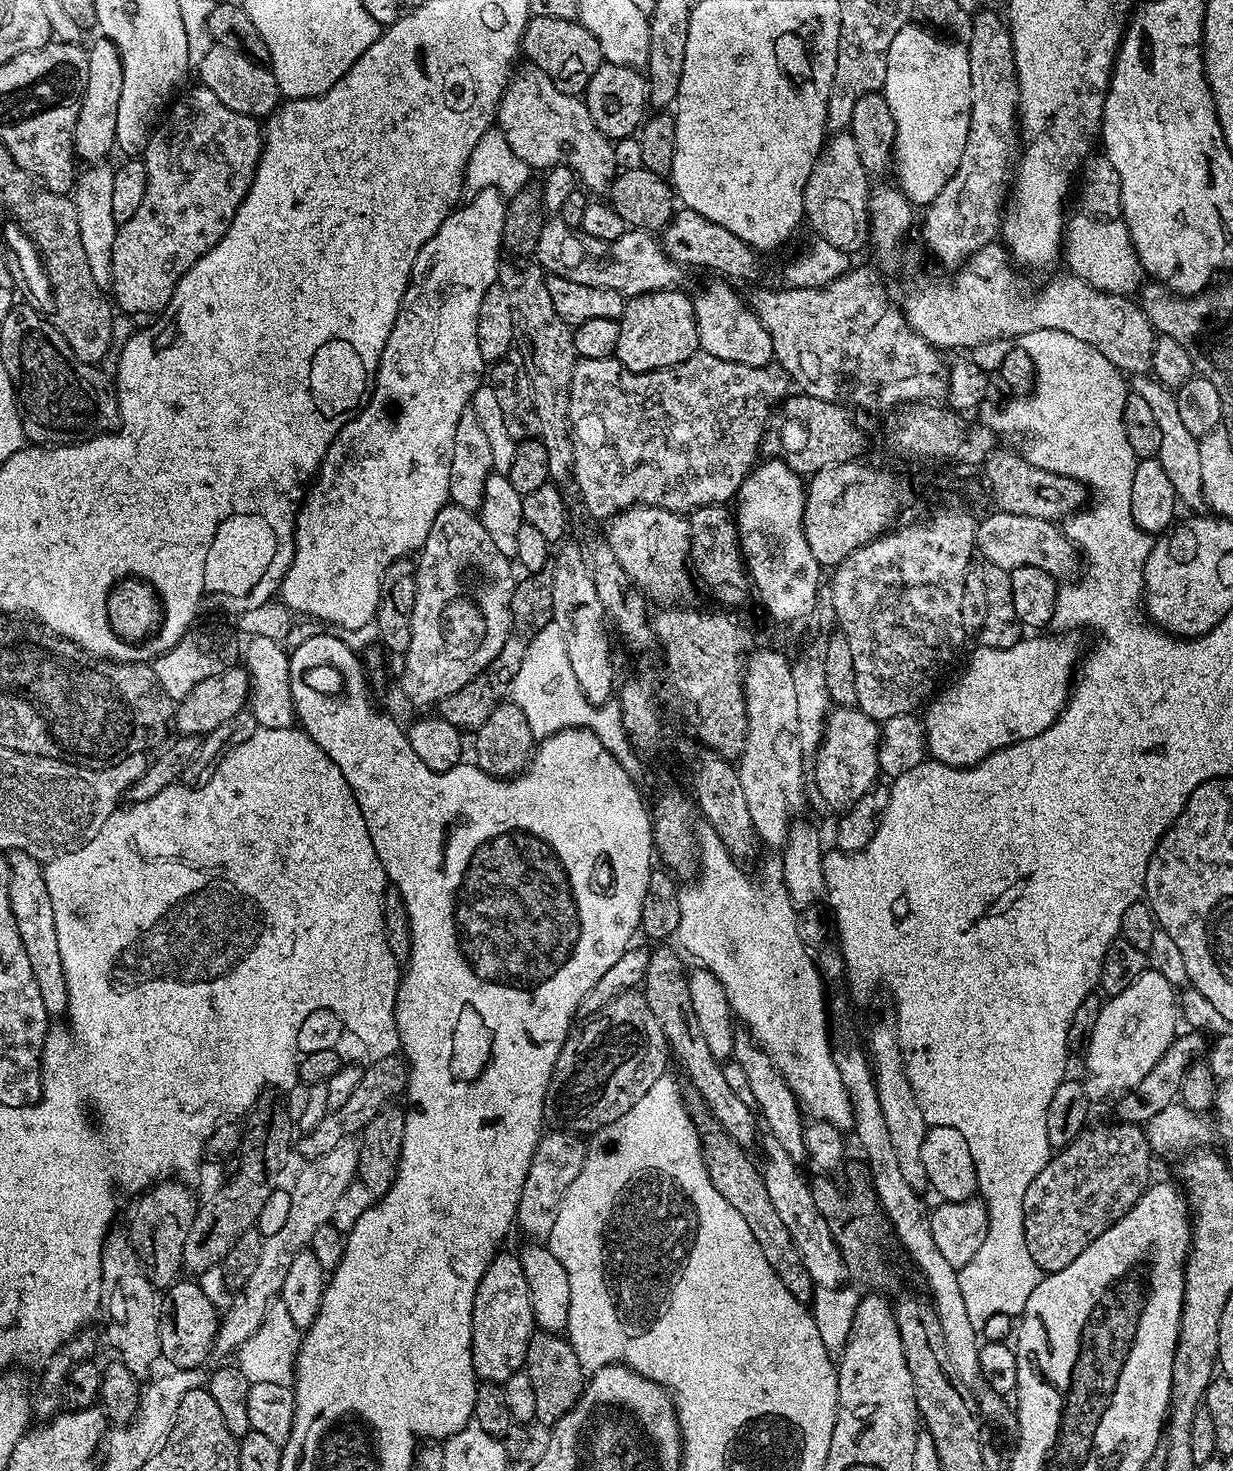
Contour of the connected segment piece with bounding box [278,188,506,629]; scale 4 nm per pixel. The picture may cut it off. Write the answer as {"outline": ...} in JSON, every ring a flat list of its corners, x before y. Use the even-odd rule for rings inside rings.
{"outline":[[487,188,475,193,471,198,473,200,469,204,464,202,453,208,442,222,442,226,438,226,434,238,430,238,430,242,426,242,426,246,418,250,412,277,408,289,404,292,404,301,394,322,394,330,390,330,390,338,386,338,386,350,382,350,382,358,378,362,372,396,352,420,346,422,346,426,342,426,334,442,330,442,324,461,320,464,320,471,316,473,310,487,304,493,303,500,300,501,296,514,296,533,292,536,294,554,278,593,279,599,292,614,301,612,301,617,311,618,316,622,325,620,328,624,336,624,337,629,360,628,373,623,379,608,379,584,387,568,395,560,419,553,426,542,426,534,430,534,434,526,434,518,438,518,438,514,449,503,450,457,454,454,454,429,458,426,458,418,469,411,472,395,481,387,482,377,486,372,482,353,478,351,478,314,482,310,482,298,486,298,486,290,490,290,490,286,497,283,498,269,502,263,500,254,502,255,505,197,501,196,498,189]]}

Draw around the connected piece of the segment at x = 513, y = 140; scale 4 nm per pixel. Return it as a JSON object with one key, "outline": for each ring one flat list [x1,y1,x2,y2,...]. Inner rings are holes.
{"outline":[[525,63,515,69,500,99,495,123,506,142,510,142,510,150,514,150,514,154,518,154,518,158,522,158,522,162,526,162,529,169,547,170,554,166,566,166,575,174,577,181,592,194,607,193,618,175,612,149,613,141,604,136,598,126,594,126,594,118,590,118,590,110,584,105,583,99,559,88,546,74,542,74,542,70,538,70,538,66]]}

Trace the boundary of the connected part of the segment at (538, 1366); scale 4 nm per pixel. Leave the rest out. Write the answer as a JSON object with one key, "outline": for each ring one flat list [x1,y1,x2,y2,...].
{"outline":[[535,1331,527,1346,524,1371,534,1388,535,1423,551,1428,577,1402,586,1383,583,1365,578,1362,575,1348,565,1337,553,1332]]}

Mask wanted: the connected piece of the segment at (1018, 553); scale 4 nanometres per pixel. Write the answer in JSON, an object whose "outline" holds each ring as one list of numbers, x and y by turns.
{"outline":[[992,510,985,520,977,523,976,552,982,554,984,560,994,562,994,566,1009,570,1018,566,1038,566,1038,570,1046,570,1046,574,1057,578,1075,577,1082,564,1076,545,1053,521,999,510]]}

